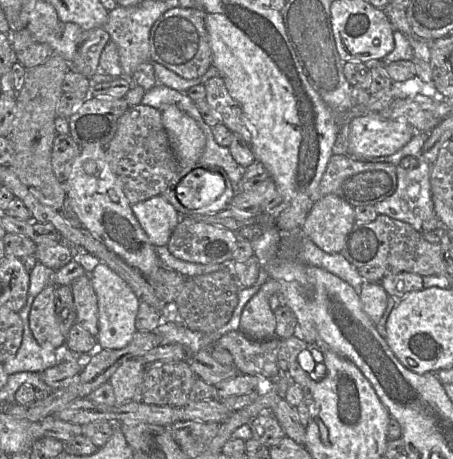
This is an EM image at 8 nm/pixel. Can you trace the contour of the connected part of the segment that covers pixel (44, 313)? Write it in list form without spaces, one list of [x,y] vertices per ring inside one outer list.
[[[46,286],[34,299],[29,312],[29,325],[39,344],[50,343],[55,349],[65,343],[56,316],[55,288]]]

